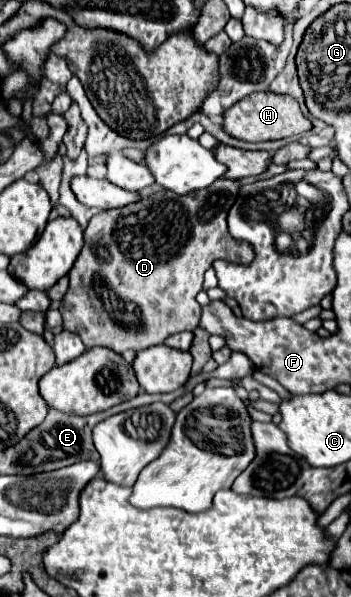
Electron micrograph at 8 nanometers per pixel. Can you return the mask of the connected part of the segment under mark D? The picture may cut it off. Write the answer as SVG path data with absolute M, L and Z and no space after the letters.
M219 178L209 188L195 190L193 194L173 194L161 190L149 198L131 202L129 206L99 212L89 220L85 228L85 246L81 256L69 272L69 292L63 296L61 314L63 330L81 336L87 348L107 346L119 354L125 350L143 350L161 344L167 336L183 330L195 330L201 320L201 306L195 296L201 290L203 274L215 260L227 260L237 264L253 262L253 246L231 238L227 230L227 214L237 200L239 180Z

